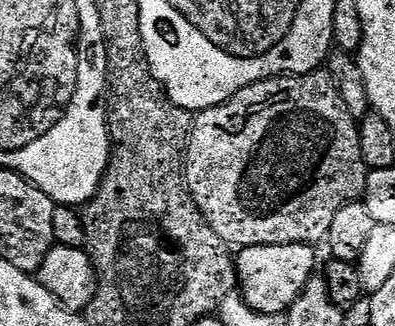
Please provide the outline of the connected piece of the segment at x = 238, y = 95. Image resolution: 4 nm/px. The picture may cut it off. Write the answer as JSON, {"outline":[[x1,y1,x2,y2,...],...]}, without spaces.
{"outline":[[317,70,314,72,301,72,299,74,277,74,267,77,258,82,254,82,250,86,246,86,241,92,235,92,231,98,224,104,215,104,213,108,203,109,195,117,194,127,192,130,192,139,190,141,189,154,186,158,186,175,188,177,188,187,192,189,192,197,196,199,196,205,202,210,202,214,208,219,208,225,220,235,224,240,227,240,232,246,247,246,250,244,312,244,316,240,324,240,327,237,329,230,332,228,334,222,334,214,338,214,338,210,342,210,342,206,346,206,352,200,359,200,365,195,369,167,364,162,364,155,362,154,362,146,360,145,360,125,357,117,353,116,352,112,345,104,342,94,340,93,340,85,336,83,331,71]]}

